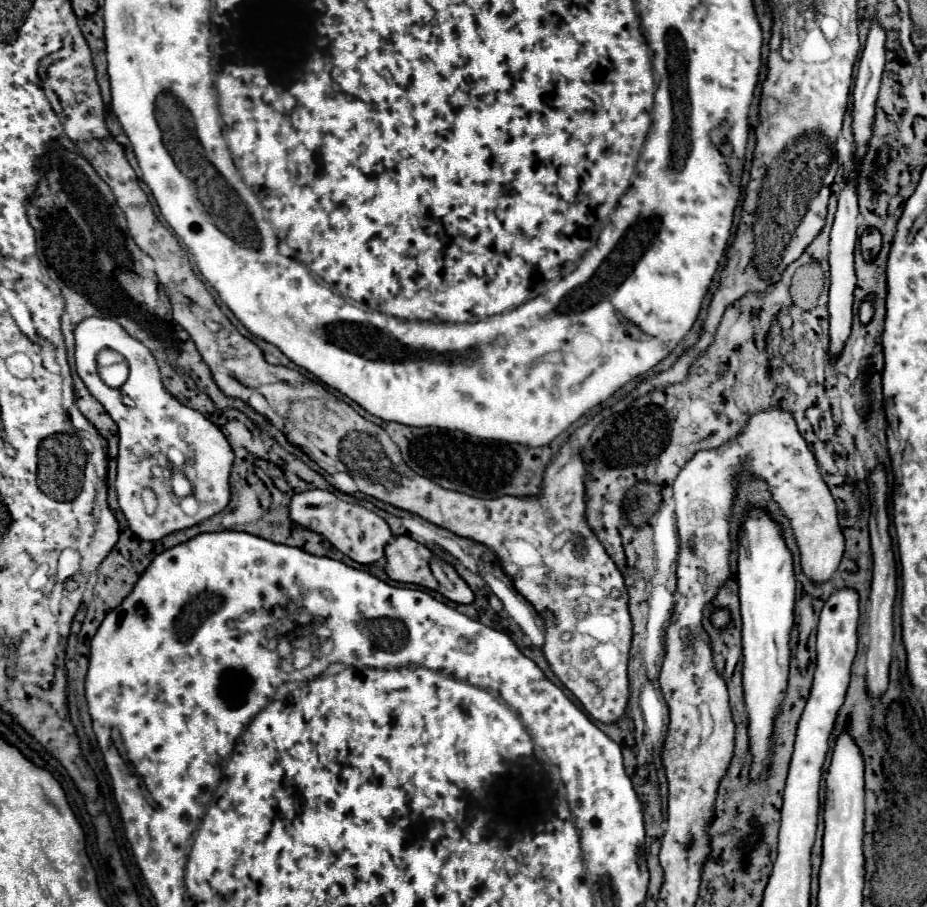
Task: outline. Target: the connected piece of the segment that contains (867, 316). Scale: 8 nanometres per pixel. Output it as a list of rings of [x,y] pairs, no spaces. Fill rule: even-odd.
[[[866,296],[866,298],[860,302],[858,316],[860,316],[860,322],[862,322],[864,326],[870,324],[870,320],[872,320],[872,316],[874,316],[874,298],[872,298],[872,296]]]

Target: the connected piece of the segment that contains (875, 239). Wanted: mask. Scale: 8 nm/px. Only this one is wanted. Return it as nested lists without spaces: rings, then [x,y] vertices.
[[[866,230],[866,234],[860,236],[860,246],[862,246],[864,258],[874,258],[880,252],[882,236],[878,234],[878,230]]]

